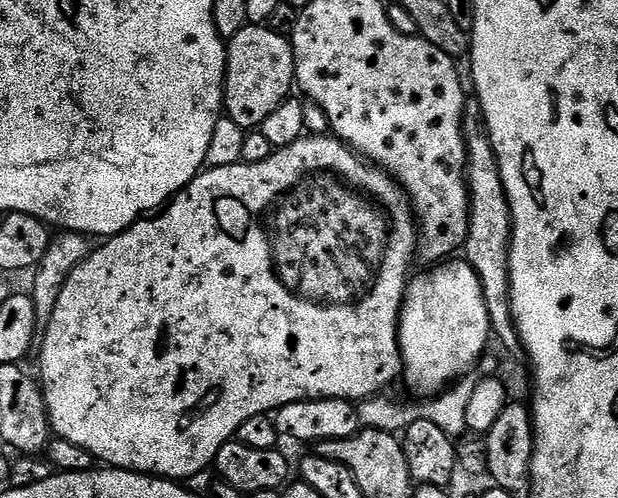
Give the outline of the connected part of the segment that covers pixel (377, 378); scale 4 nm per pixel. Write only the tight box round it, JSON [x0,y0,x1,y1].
[37,134,417,481]

